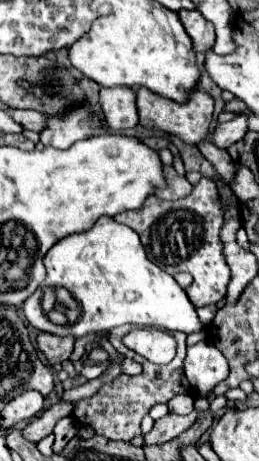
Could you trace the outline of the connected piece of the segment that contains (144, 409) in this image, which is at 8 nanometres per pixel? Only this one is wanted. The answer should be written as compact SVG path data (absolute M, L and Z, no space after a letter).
M114 327L108 333L108 341L124 357L132 357L134 361L138 361L144 367L144 371L140 375L134 375L134 377L128 377L128 375L114 377L112 381L104 383L90 399L86 399L86 407L84 407L84 401L78 401L78 403L74 403L74 409L72 409L72 417L82 427L92 427L98 435L104 435L106 439L116 439L116 441L134 439L138 435L138 427L140 427L140 421L142 421L144 413L148 413L152 405L168 403L174 395L191 393L191 390L189 390L191 386L183 373L183 362L187 352L187 335L185 333L174 332L174 338L177 342L177 352L174 359L168 365L154 365L154 363L148 363L138 353L126 349L120 343L120 337L128 331L130 331L130 327Z

